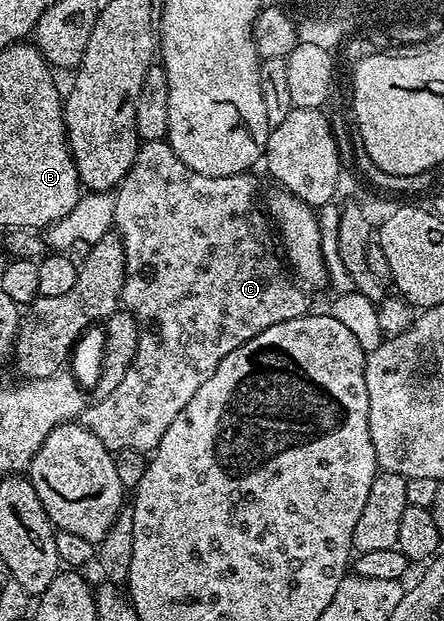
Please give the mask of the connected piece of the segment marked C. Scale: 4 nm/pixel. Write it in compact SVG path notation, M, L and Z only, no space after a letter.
M144 140L140 143L139 153L131 169L127 171L127 177L119 184L117 191L114 193L115 198L115 220L114 231L123 239L123 249L125 250L126 264L125 282L123 283L123 294L121 297L121 304L126 311L132 313L136 320L139 321L139 345L137 346L137 354L133 358L133 366L129 366L129 374L125 374L125 379L117 385L113 394L109 394L105 398L95 400L88 403L83 412L77 417L78 423L82 424L85 430L89 430L89 434L97 434L97 438L101 438L101 442L110 448L112 453L120 452L126 448L135 448L138 452L146 453L147 448L150 450L158 449L161 438L165 438L165 430L169 430L169 426L173 423L173 418L177 418L177 414L181 414L181 410L185 410L185 406L193 399L193 394L197 394L197 390L201 390L201 385L209 378L213 378L213 374L217 370L217 366L221 366L223 359L229 355L233 350L237 350L237 346L241 346L245 342L249 342L249 338L257 338L257 334L261 334L261 330L269 330L269 326L277 326L277 322L289 322L293 318L301 318L308 315L309 308L307 308L307 296L304 285L289 271L288 265L285 263L284 257L281 255L280 249L277 247L277 240L274 235L267 236L267 224L269 228L269 220L265 215L264 209L255 205L255 195L259 192L259 184L254 180L254 175L242 172L241 174L233 174L225 178L213 178L209 174L197 174L197 170L189 170L189 166L185 166L185 162L181 162L181 158L177 158L177 154L173 154L170 144L166 140Z

